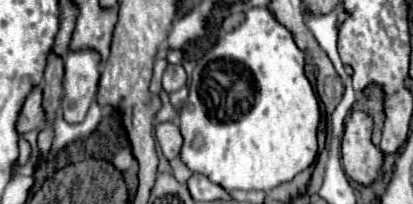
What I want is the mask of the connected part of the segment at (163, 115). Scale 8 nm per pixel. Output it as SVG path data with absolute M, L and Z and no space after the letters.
M160 93L160 97L162 97L162 109L158 111L158 115L156 115L156 119L154 119L154 125L158 125L158 123L164 123L164 121L170 121L172 119L172 113L170 113L170 105L166 103L168 99L168 93Z

